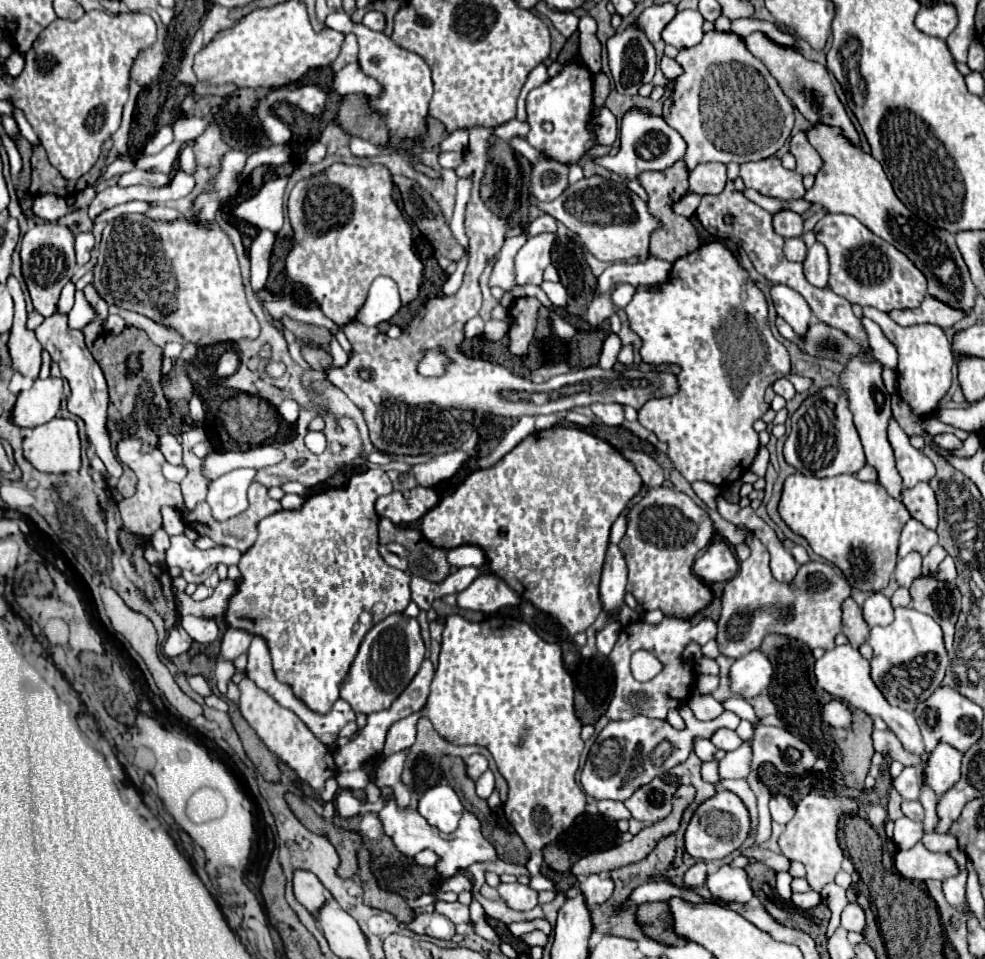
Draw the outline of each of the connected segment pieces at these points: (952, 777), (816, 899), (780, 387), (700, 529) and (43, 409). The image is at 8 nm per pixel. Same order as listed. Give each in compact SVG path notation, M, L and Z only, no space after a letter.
M940 743L930 753L924 781L936 791L938 797L942 797L960 779L960 763L962 753L946 743Z
M808 891L808 893L794 893L792 895L792 903L796 905L796 907L800 907L800 909L814 909L814 907L818 907L820 903L822 903L822 897L820 897L820 893L814 893L814 891Z
M782 377L782 379L778 379L778 381L774 383L774 391L776 391L778 395L782 395L786 401L790 401L790 399L796 395L794 385L792 385L786 377Z
M652 487L626 511L626 521L628 529L618 547L628 565L628 591L636 601L644 603L646 611L660 609L664 615L680 619L690 619L702 611L712 601L712 593L710 587L694 575L692 565L698 553L714 539L714 527L708 513L686 493L670 487Z
M36 379L32 389L22 391L14 405L12 423L18 427L38 427L56 417L62 403L62 379Z

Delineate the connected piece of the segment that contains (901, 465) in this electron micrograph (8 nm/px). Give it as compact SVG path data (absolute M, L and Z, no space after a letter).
M890 419L888 425L888 441L894 449L896 469L904 481L904 489L910 489L920 481L928 483L936 475L934 463L920 449L914 449L910 445L908 435L900 429L900 425L894 419Z

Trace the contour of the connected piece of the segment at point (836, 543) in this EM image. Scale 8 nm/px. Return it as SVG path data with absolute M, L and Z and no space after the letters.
M794 473L784 483L778 511L784 523L810 543L814 553L842 569L854 589L876 593L888 585L896 567L900 531L910 513L880 483L864 483L856 475L818 479Z

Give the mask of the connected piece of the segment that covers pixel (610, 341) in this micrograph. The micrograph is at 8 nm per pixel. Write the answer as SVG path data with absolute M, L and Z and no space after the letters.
M610 333L608 339L604 341L604 347L602 347L602 355L600 355L600 367L602 369L612 369L614 363L616 363L616 357L622 349L622 339L616 335L616 333Z

